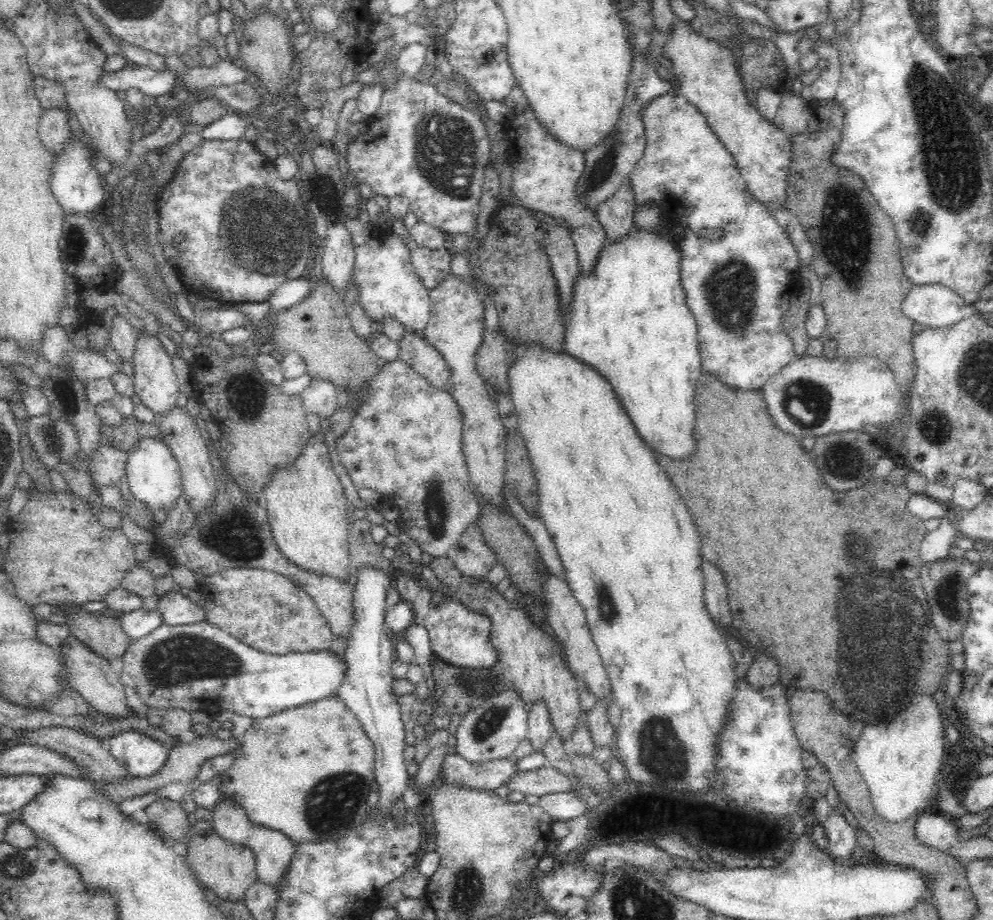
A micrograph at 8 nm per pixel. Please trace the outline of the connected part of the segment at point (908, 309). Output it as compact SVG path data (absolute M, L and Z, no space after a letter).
M940 284L913 285L907 297L904 298L901 309L904 316L908 317L913 323L932 328L952 326L963 318L975 314L974 305L965 303L960 295Z

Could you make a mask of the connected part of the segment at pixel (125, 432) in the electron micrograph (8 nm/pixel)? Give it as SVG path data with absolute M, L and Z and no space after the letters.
M132 416L124 418L120 428L104 425L102 435L110 441L112 447L119 450L130 451L134 444L138 444L144 438L152 438L164 442L164 435L160 433L160 426L157 422L140 422Z

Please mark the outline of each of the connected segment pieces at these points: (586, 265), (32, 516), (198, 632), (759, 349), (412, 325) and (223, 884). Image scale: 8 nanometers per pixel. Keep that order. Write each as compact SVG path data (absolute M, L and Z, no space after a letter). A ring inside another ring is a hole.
M530 107L522 113L512 113L510 117L506 117L503 130L504 138L508 140L507 157L512 166L511 194L519 198L526 209L538 211L548 216L550 221L566 224L572 231L579 275L591 273L600 251L607 244L607 238L604 227L597 219L597 213L578 204L576 182L584 170L585 154L552 137L538 123Z
M34 491L24 508L21 510L21 513L18 514L17 517L12 518L12 524L10 524L10 532L8 531L8 536L10 537L10 544L8 544L7 553L4 555L3 568L5 573L10 577L12 584L14 584L17 597L30 607L36 606L37 604L49 604L54 608L56 608L56 606L66 605L82 606L86 602L92 602L92 600L102 601L111 590L120 587L121 580L124 578L126 572L137 563L132 542L123 534L122 530L110 530L102 526L92 507L87 507L86 503L80 501L76 496L73 496L72 493L66 495L52 491L51 493L44 494L39 491Z
M206 620L176 626L162 623L150 634L131 640L122 659L122 685L138 693L148 708L178 708L190 714L200 711L211 716L227 710L253 720L336 695L346 670L344 659L340 659L332 651L268 654L240 642Z
M668 90L660 96L654 96L646 106L644 110L640 112L642 117L642 125L644 125L644 135L646 135L646 146L644 148L644 154L638 161L638 164L634 167L634 170L629 174L628 183L632 187L632 193L634 194L635 207L634 212L638 211L642 205L646 203L654 203L659 205L664 210L664 216L670 224L680 224L685 227L682 234L675 235L677 239L678 249L680 249L680 283L686 293L686 304L690 309L690 312L696 319L696 336L698 346L700 348L701 358L701 370L704 372L710 372L714 374L720 382L724 382L726 386L730 388L738 388L740 391L747 390L762 390L766 381L778 374L785 366L788 366L789 362L795 357L795 348L793 340L788 336L788 333L784 330L782 319L784 318L786 311L790 308L790 297L794 294L799 294L802 291L802 279L800 276L798 257L796 257L796 251L794 251L794 245L792 241L788 239L786 231L778 225L776 219L773 217L768 207L763 206L760 202L756 201L756 198L752 197L746 190L746 181L742 178L736 161L728 152L728 149L724 147L724 144L718 141L716 133L708 127L706 118L700 113L700 111L688 99L684 98L677 90ZM702 228L722 228L724 230L724 236L719 240L709 240L706 238L700 238L696 233Z
M399 235L380 237L381 243L376 239L368 239L362 245L355 247L355 263L353 266L353 278L351 282L358 287L358 301L364 309L364 313L370 317L371 322L382 324L386 317L392 317L396 322L404 326L404 330L422 333L427 327L431 311L429 288L426 288L417 275L411 261L411 252L407 242Z
M214 830L203 835L192 834L186 842L185 861L200 885L221 900L243 901L248 888L258 882L254 853L248 847L227 843Z

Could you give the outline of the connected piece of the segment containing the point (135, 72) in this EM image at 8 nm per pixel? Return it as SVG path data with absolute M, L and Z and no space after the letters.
M130 65L118 72L104 73L98 78L98 87L110 89L115 93L129 88L136 88L144 96L166 96L174 90L177 83L177 75L172 70L166 70L164 74L155 72L152 68Z

